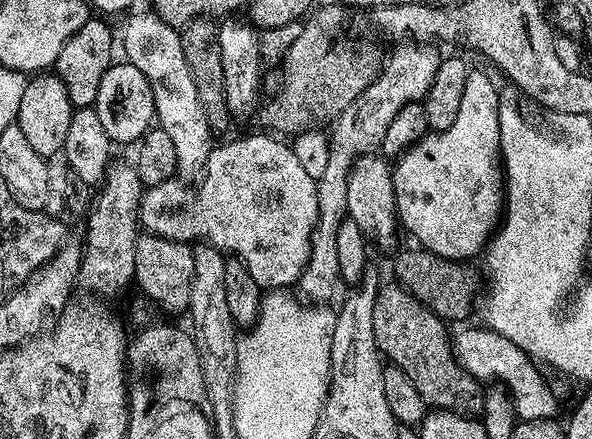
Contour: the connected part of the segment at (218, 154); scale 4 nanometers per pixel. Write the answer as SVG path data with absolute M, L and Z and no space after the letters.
M269 133L263 134L267 135L245 135L242 139L233 139L230 143L223 144L222 147L221 144L214 146L204 172L196 184L198 187L194 195L192 189L189 188L192 186L177 177L172 177L161 184L155 184L155 186L148 188L141 197L139 223L148 234L158 235L176 243L192 244L194 241L200 241L202 244L215 248L216 251L228 253L230 256L236 257L246 267L247 273L255 279L261 289L289 289L298 282L305 267L308 265L308 257L312 252L312 233L316 229L317 218L319 217L318 180L313 179L311 173L307 173L307 169L303 169L303 165L299 165L299 157L293 155L293 148L288 142L282 141L280 138L274 137Z

